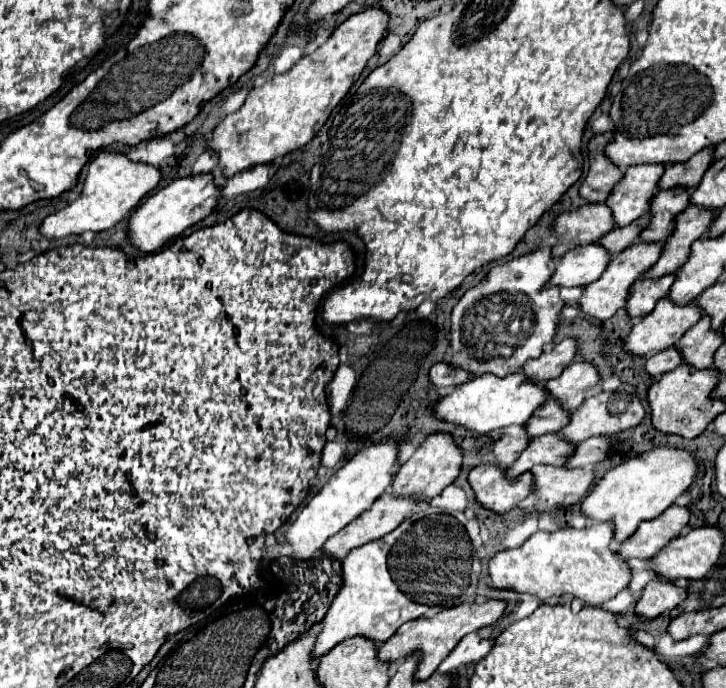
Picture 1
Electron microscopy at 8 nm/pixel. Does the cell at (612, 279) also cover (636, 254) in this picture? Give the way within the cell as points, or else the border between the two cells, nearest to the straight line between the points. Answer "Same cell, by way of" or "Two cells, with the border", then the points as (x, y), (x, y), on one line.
Same cell, by way of (627, 264)

